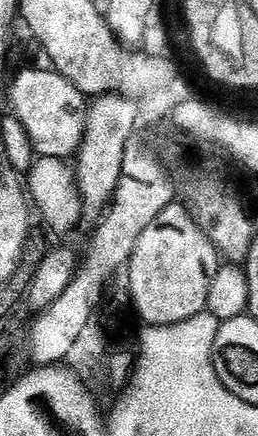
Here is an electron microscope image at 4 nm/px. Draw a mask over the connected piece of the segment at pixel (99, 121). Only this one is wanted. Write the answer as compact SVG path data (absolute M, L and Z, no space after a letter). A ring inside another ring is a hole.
M101 96L89 106L85 139L76 156L74 171L82 200L82 215L99 222L115 193L123 173L124 150L136 133L136 116L130 99L122 96Z

